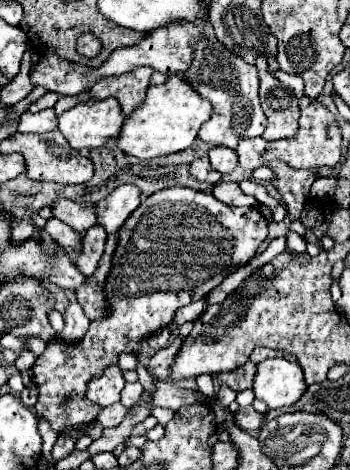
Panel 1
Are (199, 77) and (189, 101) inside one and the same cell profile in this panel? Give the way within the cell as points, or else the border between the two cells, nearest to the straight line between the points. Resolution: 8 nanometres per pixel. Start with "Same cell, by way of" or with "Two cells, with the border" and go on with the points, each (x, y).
Two cells, with the border (183, 73), (182, 77), (189, 82), (189, 86), (192, 86), (193, 90), (197, 91), (197, 94), (205, 97), (210, 103)

